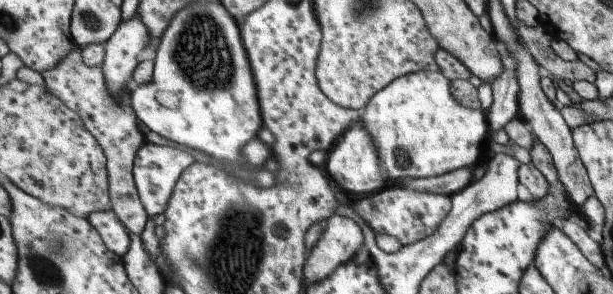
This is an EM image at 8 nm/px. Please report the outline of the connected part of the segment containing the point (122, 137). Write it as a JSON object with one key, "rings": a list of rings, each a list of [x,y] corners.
{"rings":[[[83,47],[71,52],[56,68],[41,73],[45,84],[60,97],[73,111],[80,113],[86,128],[100,142],[108,157],[110,175],[110,196],[112,209],[127,226],[131,234],[141,236],[148,225],[148,211],[143,205],[134,176],[137,152],[145,145],[145,134],[139,127],[136,109],[132,106],[132,95],[123,96],[118,102],[110,92],[103,66],[91,67],[82,56]]]}

